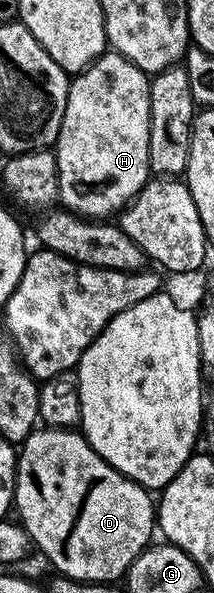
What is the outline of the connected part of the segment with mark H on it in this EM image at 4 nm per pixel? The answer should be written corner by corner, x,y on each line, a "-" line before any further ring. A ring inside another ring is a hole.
100,54
70,81
67,108
55,143
59,202
66,210
90,220
105,220
125,209
149,181
149,84
150,79
121,54

